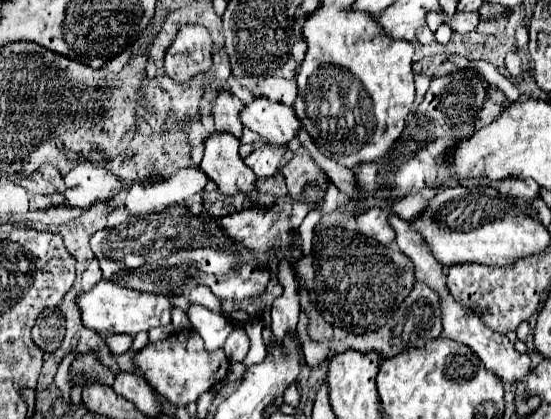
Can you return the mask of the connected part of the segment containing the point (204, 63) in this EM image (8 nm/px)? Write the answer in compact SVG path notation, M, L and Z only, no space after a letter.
M202 25L180 27L166 53L166 73L178 83L206 73L212 67L212 39Z

